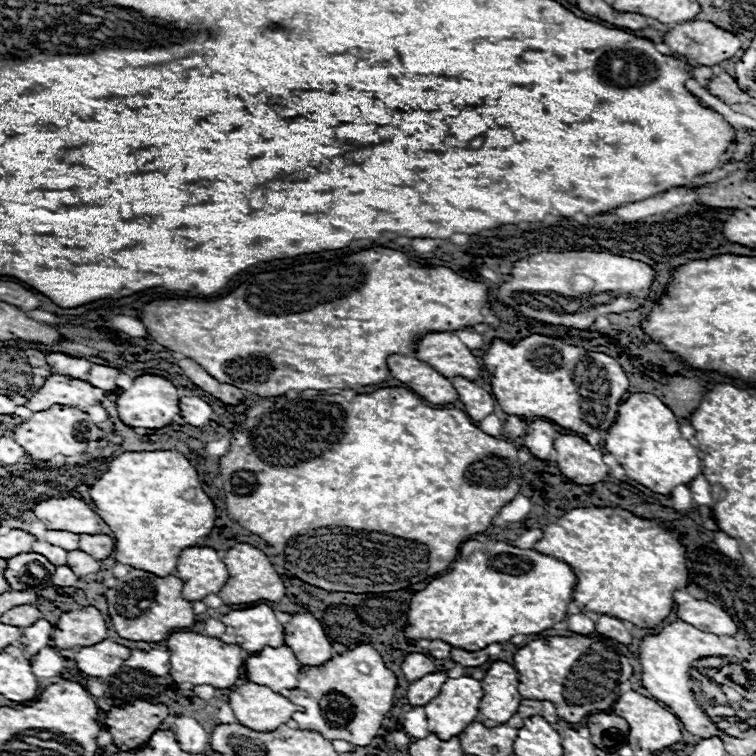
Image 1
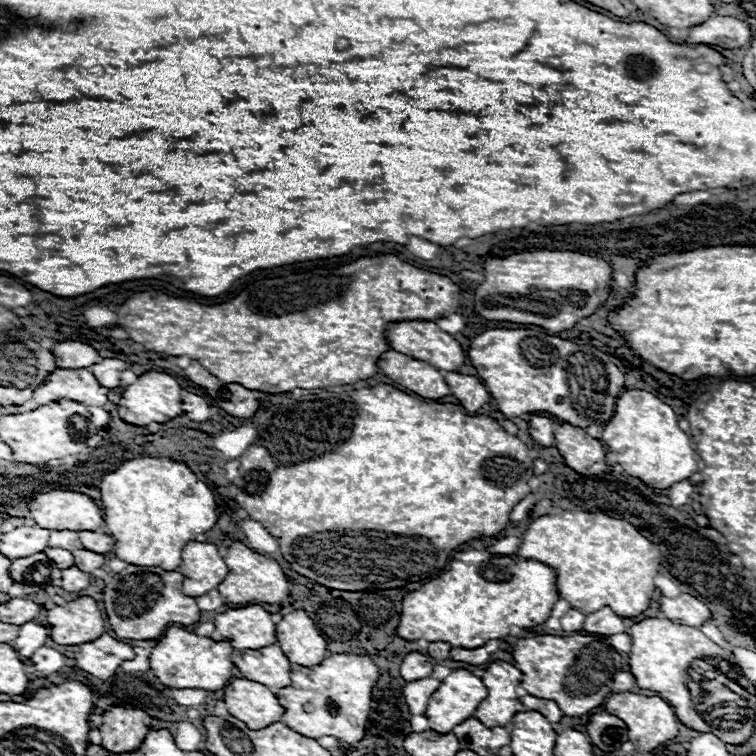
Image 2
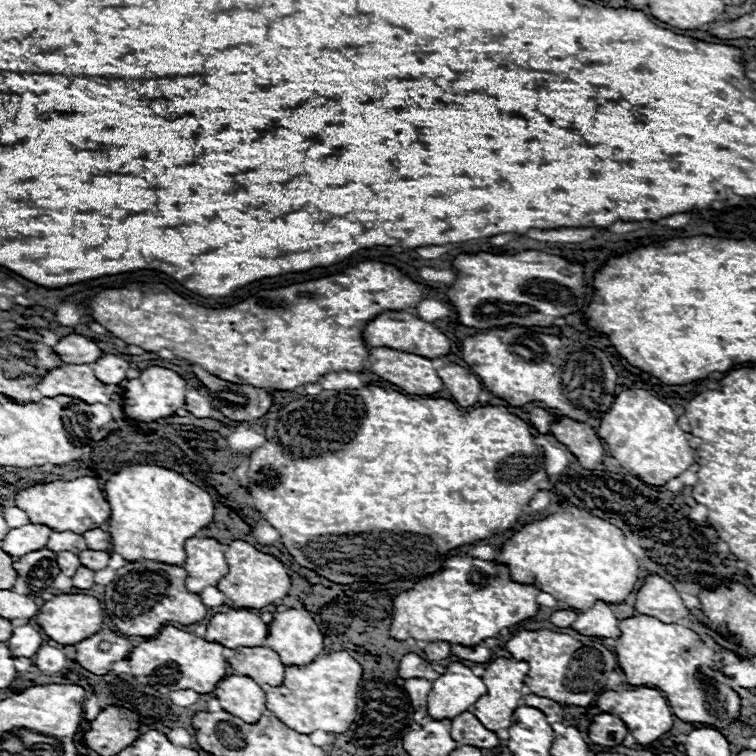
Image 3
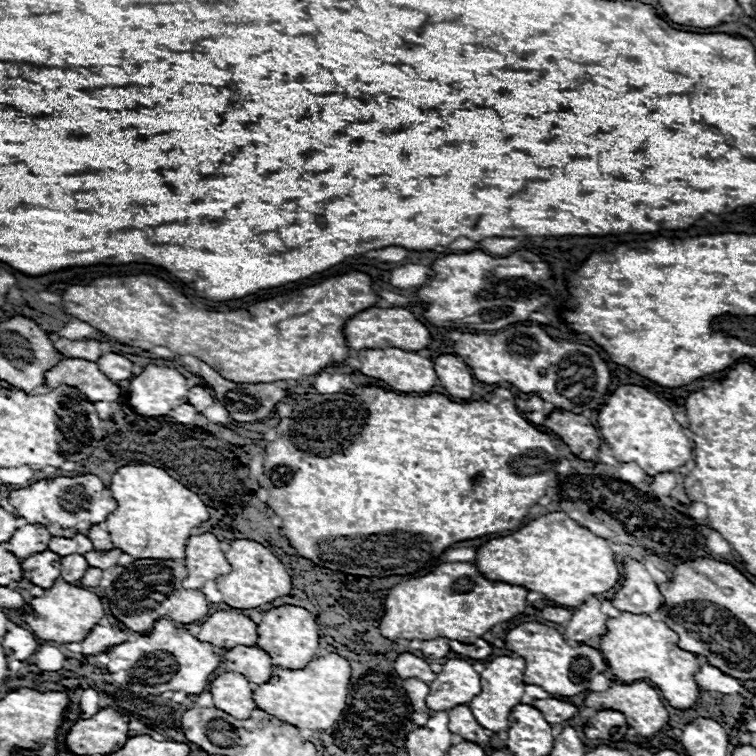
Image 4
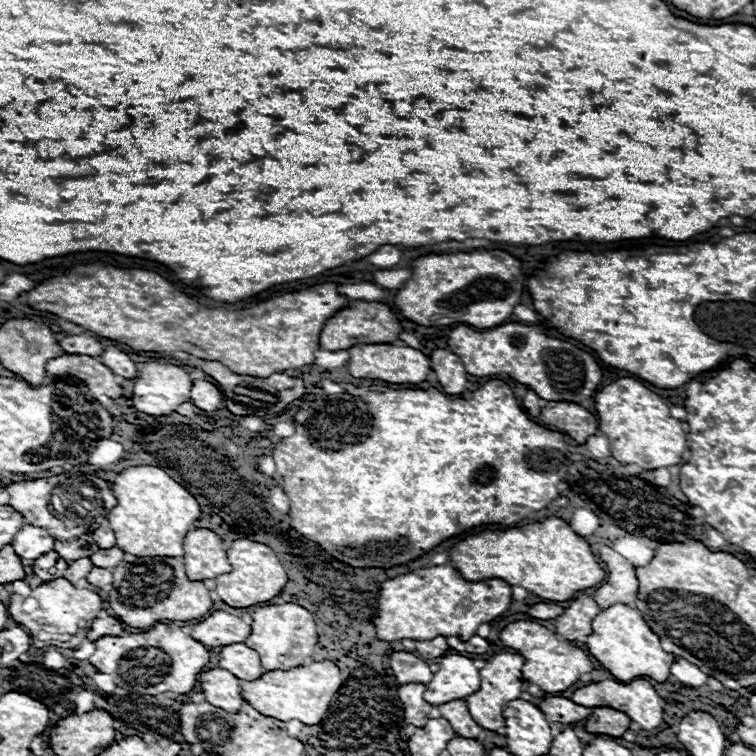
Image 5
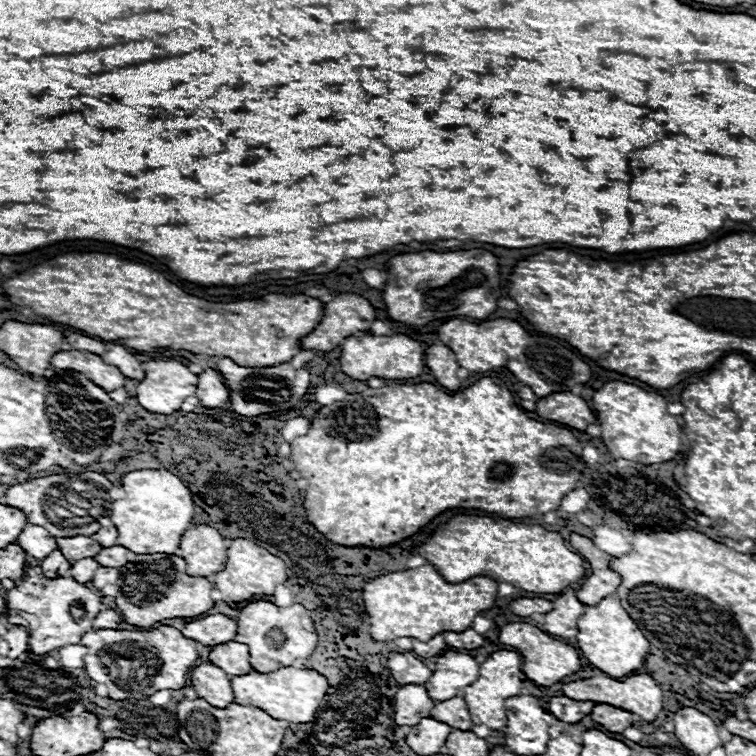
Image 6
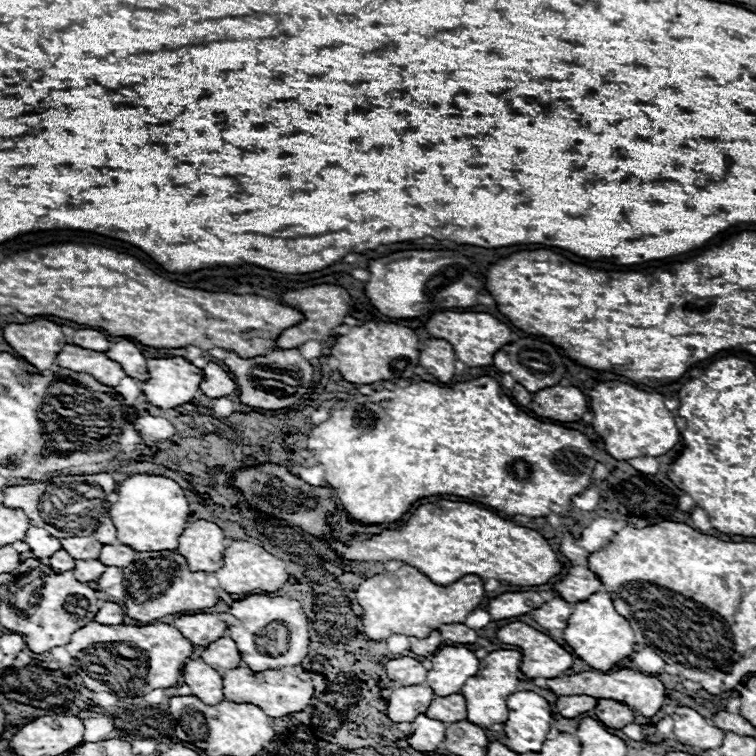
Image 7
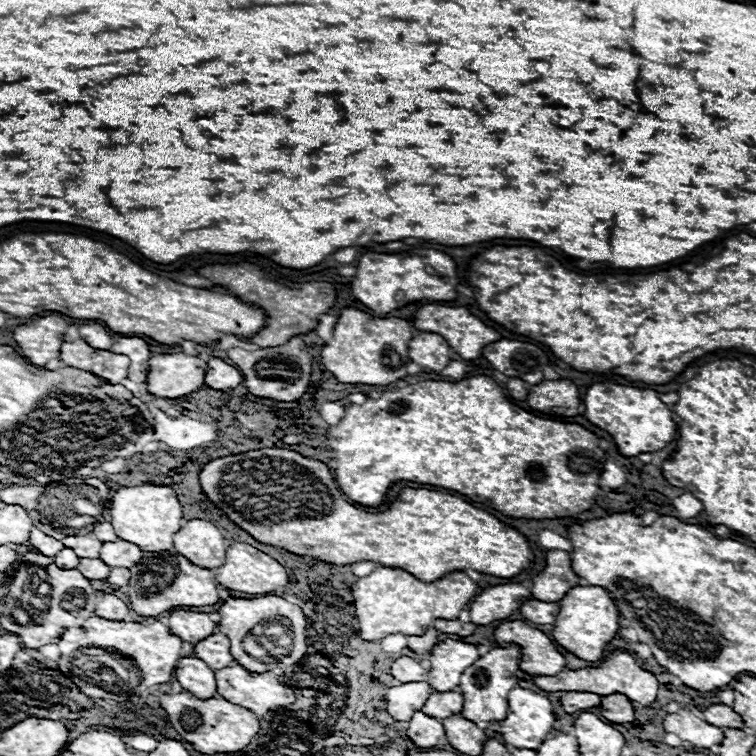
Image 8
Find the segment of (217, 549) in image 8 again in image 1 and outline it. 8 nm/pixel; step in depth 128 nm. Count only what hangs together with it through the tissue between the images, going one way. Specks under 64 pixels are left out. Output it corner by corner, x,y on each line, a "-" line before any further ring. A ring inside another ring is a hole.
190,546
180,554
174,574
182,580
182,598
194,602
216,594
228,580
228,570
212,548

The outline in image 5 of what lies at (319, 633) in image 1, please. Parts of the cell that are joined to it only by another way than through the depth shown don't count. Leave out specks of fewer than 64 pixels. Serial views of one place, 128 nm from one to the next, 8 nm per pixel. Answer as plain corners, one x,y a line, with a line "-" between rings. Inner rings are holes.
282,604
282,606
260,606
252,614
252,632
246,638
246,646
254,648
260,654
264,670
274,668
294,668
310,662
312,652
318,644
316,622
312,614
298,604

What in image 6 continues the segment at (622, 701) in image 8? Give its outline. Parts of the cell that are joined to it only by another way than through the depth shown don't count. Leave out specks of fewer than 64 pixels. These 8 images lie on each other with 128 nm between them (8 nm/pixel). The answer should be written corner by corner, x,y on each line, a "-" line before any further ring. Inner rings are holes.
594,704
590,712
592,720
600,726
604,726
608,732
622,732
624,728
632,726
634,714
622,708
614,708
610,704

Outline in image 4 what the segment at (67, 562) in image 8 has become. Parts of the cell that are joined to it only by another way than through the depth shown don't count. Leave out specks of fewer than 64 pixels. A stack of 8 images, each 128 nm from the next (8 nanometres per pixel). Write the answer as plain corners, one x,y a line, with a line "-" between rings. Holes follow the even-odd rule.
50,550
38,552
36,556
28,556
26,560
22,560
22,568
32,584
40,588
50,588
60,576
60,556

